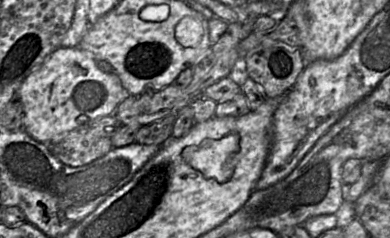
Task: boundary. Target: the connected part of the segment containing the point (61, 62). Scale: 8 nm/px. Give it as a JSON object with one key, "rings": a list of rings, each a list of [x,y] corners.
{"rings":[[[78,46],[54,50],[22,81],[16,94],[23,108],[23,130],[43,144],[57,141],[96,118],[114,114],[126,96],[119,76],[99,69],[90,53]]]}

